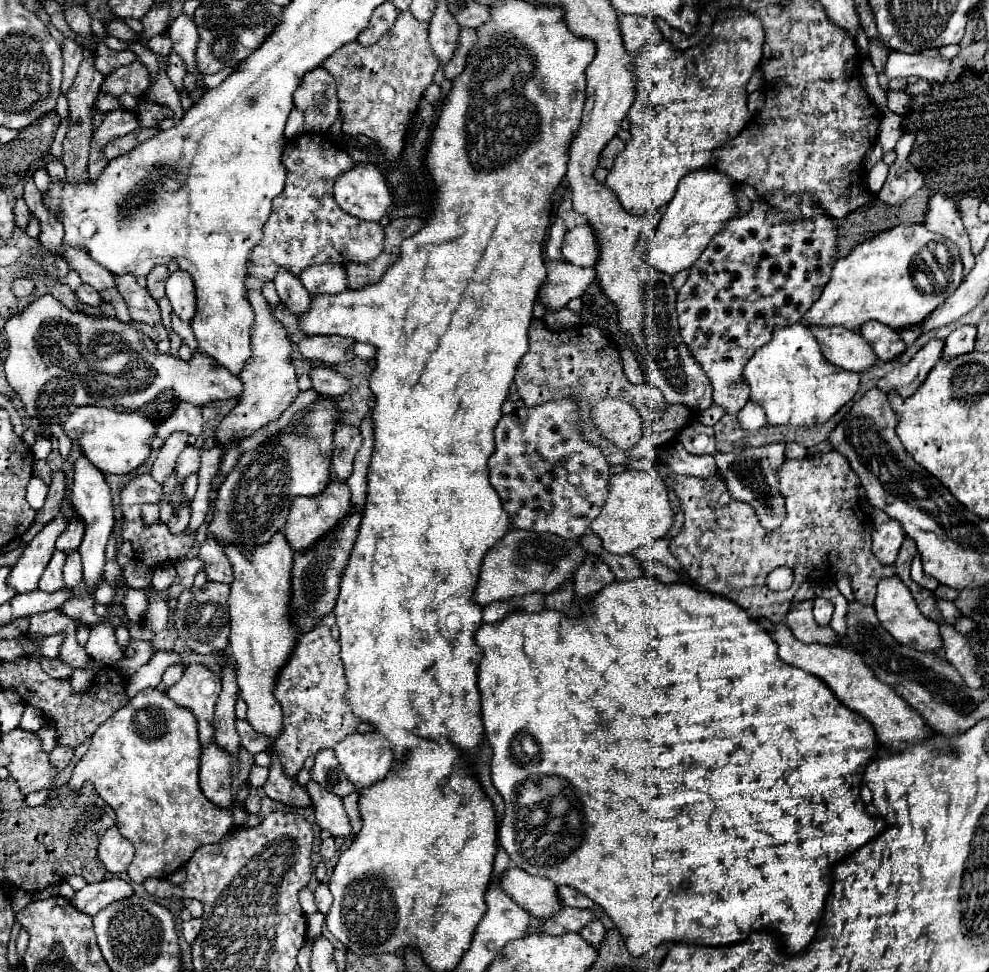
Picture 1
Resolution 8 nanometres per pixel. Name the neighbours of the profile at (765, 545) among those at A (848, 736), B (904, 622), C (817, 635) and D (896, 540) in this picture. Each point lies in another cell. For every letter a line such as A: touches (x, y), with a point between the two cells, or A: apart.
A: touches (738, 605)
B: touches (909, 590)
C: touches (786, 613)
D: touches (877, 558)

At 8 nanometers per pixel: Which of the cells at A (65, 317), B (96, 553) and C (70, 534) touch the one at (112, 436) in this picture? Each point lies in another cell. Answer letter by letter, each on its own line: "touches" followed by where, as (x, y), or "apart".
A: touches (87, 405)
B: touches (93, 464)
C: apart

